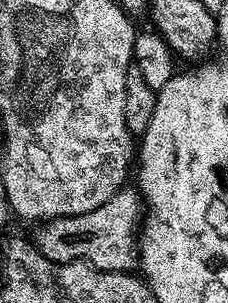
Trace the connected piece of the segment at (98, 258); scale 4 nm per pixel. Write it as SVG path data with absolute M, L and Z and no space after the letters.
M122 188L107 200L107 204L91 212L40 223L36 227L35 245L37 251L52 262L86 262L97 270L124 274L138 265L142 221L143 199L140 193L133 188Z

